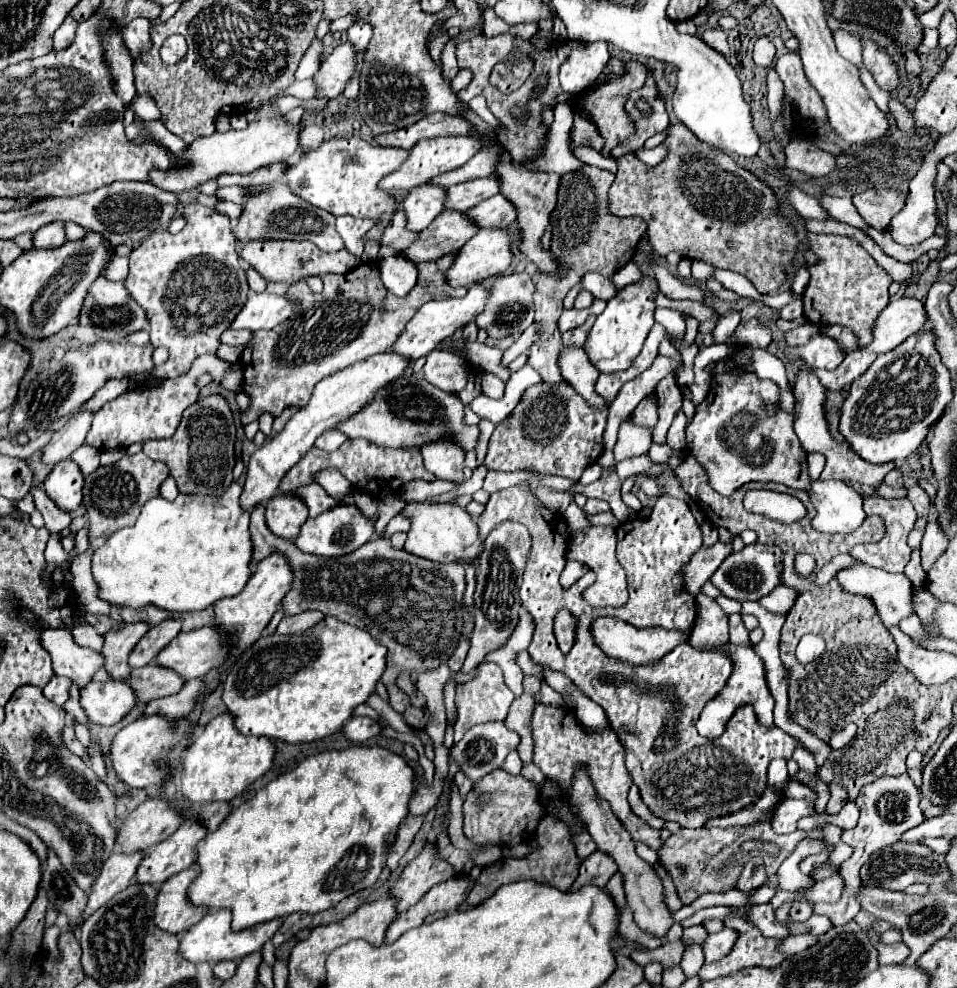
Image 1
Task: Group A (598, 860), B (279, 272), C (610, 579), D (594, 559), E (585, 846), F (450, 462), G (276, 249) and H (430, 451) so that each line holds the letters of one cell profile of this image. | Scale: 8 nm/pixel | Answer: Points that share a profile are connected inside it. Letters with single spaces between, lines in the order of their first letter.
A
B G
C D
E
F H

